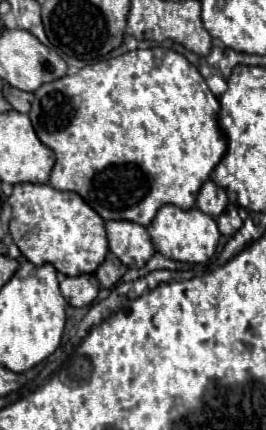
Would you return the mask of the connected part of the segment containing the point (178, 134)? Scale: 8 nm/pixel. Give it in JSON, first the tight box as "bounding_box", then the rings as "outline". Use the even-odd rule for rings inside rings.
{"bounding_box":[29,47,227,227],"outline":[[[163,47],[135,49],[135,51],[129,51],[129,53],[123,53],[123,55],[93,63],[93,65],[85,65],[75,75],[65,75],[65,77],[61,77],[57,81],[45,83],[43,87],[39,87],[35,91],[35,101],[33,101],[33,107],[29,111],[29,117],[33,121],[37,137],[47,147],[51,147],[55,151],[55,167],[51,171],[49,183],[55,189],[61,189],[61,191],[79,193],[87,201],[87,205],[91,209],[95,209],[105,221],[109,221],[109,219],[125,219],[125,221],[135,221],[135,223],[139,223],[143,227],[147,227],[153,221],[153,217],[159,211],[159,207],[163,207],[167,203],[175,205],[179,209],[191,209],[195,205],[195,195],[197,195],[199,187],[209,179],[211,171],[221,161],[221,157],[223,157],[223,153],[227,149],[225,137],[223,137],[223,133],[219,129],[219,123],[217,123],[217,115],[219,115],[219,101],[209,91],[205,79],[197,71],[197,67],[191,65],[177,51],[163,49]]]}

